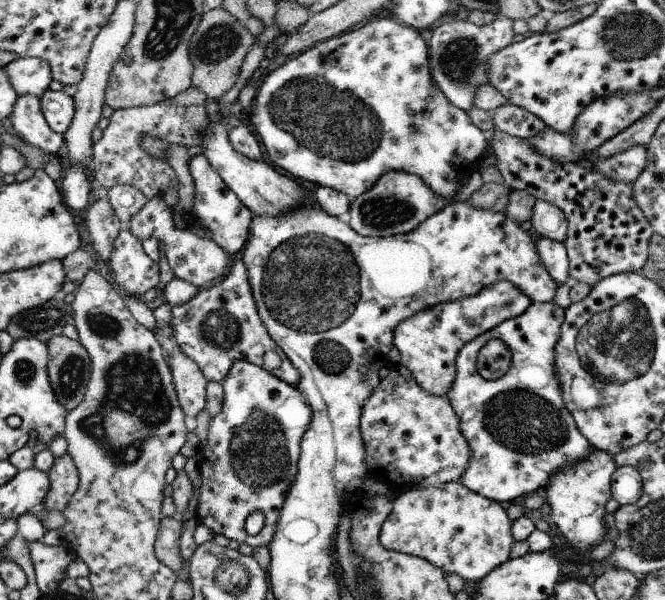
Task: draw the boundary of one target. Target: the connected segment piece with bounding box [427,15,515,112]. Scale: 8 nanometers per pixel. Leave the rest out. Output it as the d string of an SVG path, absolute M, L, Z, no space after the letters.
M498 15L490 24L476 26L464 20L453 20L440 24L432 30L427 37L429 50L429 68L433 82L446 95L446 98L458 108L468 112L474 107L474 94L482 87L489 84L488 60L492 54L500 52L509 44L513 44L513 20L506 16Z

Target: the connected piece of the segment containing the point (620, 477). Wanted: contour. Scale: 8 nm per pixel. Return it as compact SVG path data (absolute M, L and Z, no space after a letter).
M620 466L612 474L611 493L620 505L635 505L640 500L642 488L642 476L634 466Z

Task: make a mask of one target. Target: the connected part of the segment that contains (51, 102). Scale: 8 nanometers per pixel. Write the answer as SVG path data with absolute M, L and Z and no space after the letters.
M48 89L40 96L40 100L47 123L51 125L52 129L64 136L74 118L74 99L64 91Z

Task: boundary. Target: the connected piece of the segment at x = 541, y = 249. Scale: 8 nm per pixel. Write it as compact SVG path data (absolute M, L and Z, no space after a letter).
M540 236L534 242L536 243L536 252L538 252L542 264L547 268L556 285L571 282L570 265L564 243L544 238L544 236Z

